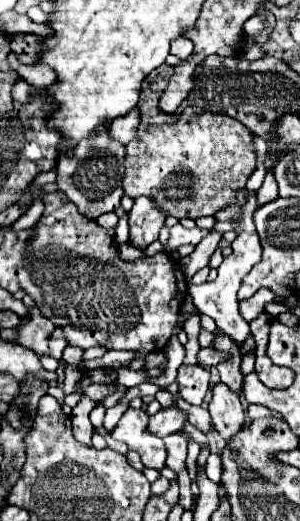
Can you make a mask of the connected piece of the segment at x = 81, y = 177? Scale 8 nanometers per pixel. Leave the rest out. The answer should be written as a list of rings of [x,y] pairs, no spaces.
[[[107,129],[99,133],[99,137],[91,137],[75,149],[75,157],[59,157],[57,163],[57,187],[63,191],[79,209],[79,213],[87,219],[97,219],[99,215],[113,211],[119,207],[123,191],[119,189],[119,181],[123,177],[123,159],[125,147],[115,145],[107,137]]]

